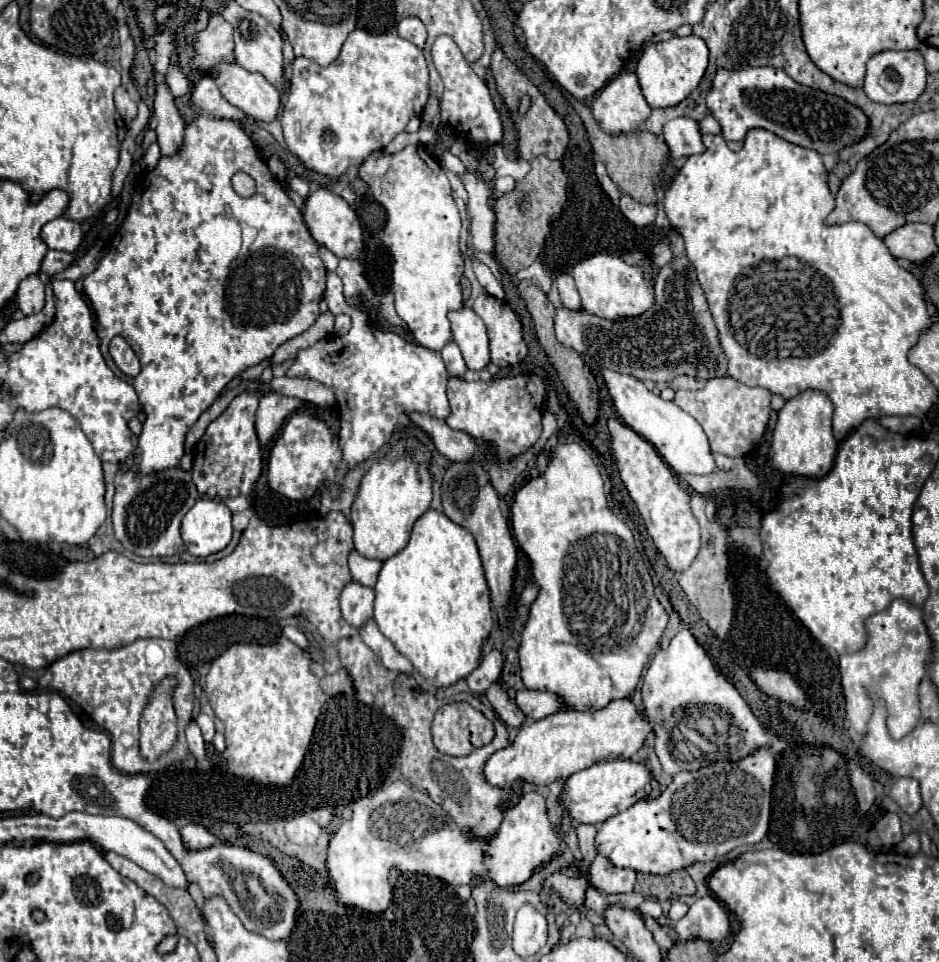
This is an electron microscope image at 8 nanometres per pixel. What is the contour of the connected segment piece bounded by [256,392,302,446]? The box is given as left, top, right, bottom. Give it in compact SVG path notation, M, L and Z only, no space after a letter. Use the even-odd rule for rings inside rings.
M268 392L260 398L258 412L256 412L256 434L262 446L268 446L268 442L276 436L284 420L296 412L296 408L302 406L302 400L278 396L276 392Z

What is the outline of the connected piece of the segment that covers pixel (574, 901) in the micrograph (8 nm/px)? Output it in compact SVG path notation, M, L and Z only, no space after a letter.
M564 868L560 872L550 874L544 880L544 886L550 888L560 900L572 908L578 908L586 900L586 890L588 890L588 880L586 876L576 868Z

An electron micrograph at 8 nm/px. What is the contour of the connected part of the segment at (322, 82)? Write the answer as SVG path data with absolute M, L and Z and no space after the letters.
M354 30L346 38L336 62L322 68L308 58L296 58L290 80L288 102L280 116L286 146L308 170L324 176L340 176L350 166L362 164L372 152L386 148L394 136L404 132L412 116L422 114L428 100L428 68L424 54L396 32L376 36L366 30Z

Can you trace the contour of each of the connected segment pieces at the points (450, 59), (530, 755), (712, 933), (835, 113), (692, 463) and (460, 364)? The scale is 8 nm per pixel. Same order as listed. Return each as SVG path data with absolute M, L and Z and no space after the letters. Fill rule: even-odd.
M440 36L432 46L432 58L434 58L434 66L436 66L438 74L444 80L444 94L442 94L442 102L440 102L442 122L448 122L450 126L454 126L460 134L464 134L476 146L488 146L488 144L500 142L502 134L504 134L500 112L490 96L488 86L468 66L468 62L466 62L464 54L460 52L460 48L456 46L456 42L450 36Z
M520 690L516 704L536 722L522 726L514 742L494 752L484 764L484 778L498 788L512 788L516 782L548 786L558 778L568 778L602 760L628 760L642 748L646 734L652 730L650 722L638 716L634 702L628 698L614 700L602 710L576 712L566 710L562 700L552 692Z
M704 896L696 900L682 920L672 921L661 912L660 905L647 899L639 910L653 917L661 926L669 927L680 940L688 942L694 938L720 942L730 934L730 914L714 896Z
M772 66L720 70L706 102L712 116L720 122L726 140L744 140L752 128L762 128L792 144L812 148L818 154L830 154L858 144L870 134L870 120L860 108L840 96L802 86L784 70Z
M602 370L602 376L604 376L608 392L610 392L614 406L616 406L618 414L622 416L622 420L634 432L644 436L662 454L662 458L674 472L678 472L678 474L718 472L718 466L710 452L708 436L704 434L702 426L690 414L686 414L674 402L666 402L660 396L652 394L640 380L636 380L632 376L624 376L614 370Z
M450 342L448 346L444 346L444 350L440 352L442 358L444 358L444 364L448 368L448 374L454 376L454 378L462 378L466 374L466 364L464 364L464 358L458 350L458 344L456 342Z

